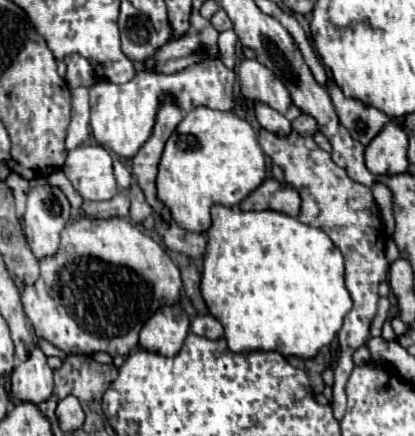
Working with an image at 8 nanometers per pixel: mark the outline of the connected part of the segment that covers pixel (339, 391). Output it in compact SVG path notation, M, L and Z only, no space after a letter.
M300 115L296 121L292 121L292 131L288 137L278 137L276 133L270 133L266 129L260 129L258 141L262 151L278 165L284 169L286 183L290 183L302 199L300 215L298 219L310 227L322 229L334 245L342 251L344 261L346 261L346 289L350 291L354 299L354 309L346 315L344 325L338 333L340 341L340 359L334 369L334 399L332 399L332 409L334 417L342 419L346 411L346 381L354 369L352 363L352 353L366 343L368 339L368 329L370 323L376 315L376 303L378 303L378 285L388 277L388 261L384 257L384 225L382 225L382 215L380 209L372 197L370 187L360 185L352 181L342 167L338 167L330 153L322 151L314 143L314 133L316 133L316 121L310 115Z

